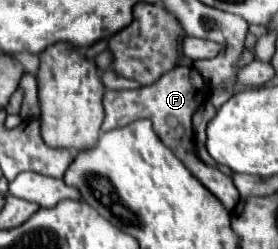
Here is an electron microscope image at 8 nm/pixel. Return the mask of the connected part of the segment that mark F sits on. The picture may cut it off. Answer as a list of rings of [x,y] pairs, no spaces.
[[[178,66],[170,72],[166,72],[156,84],[150,86],[142,86],[138,90],[106,90],[104,94],[104,110],[106,110],[106,118],[102,124],[102,132],[110,132],[114,128],[122,128],[128,126],[136,120],[150,120],[152,128],[156,130],[158,138],[172,148],[172,152],[184,160],[182,164],[188,166],[188,170],[192,172],[194,178],[198,178],[228,210],[232,210],[238,200],[240,194],[232,182],[230,176],[222,174],[220,170],[216,170],[214,166],[208,166],[206,162],[202,162],[198,158],[198,154],[194,152],[194,142],[192,142],[192,116],[194,112],[204,104],[204,94],[208,92],[208,86],[204,84],[204,80],[194,74],[194,68],[188,66]]]

